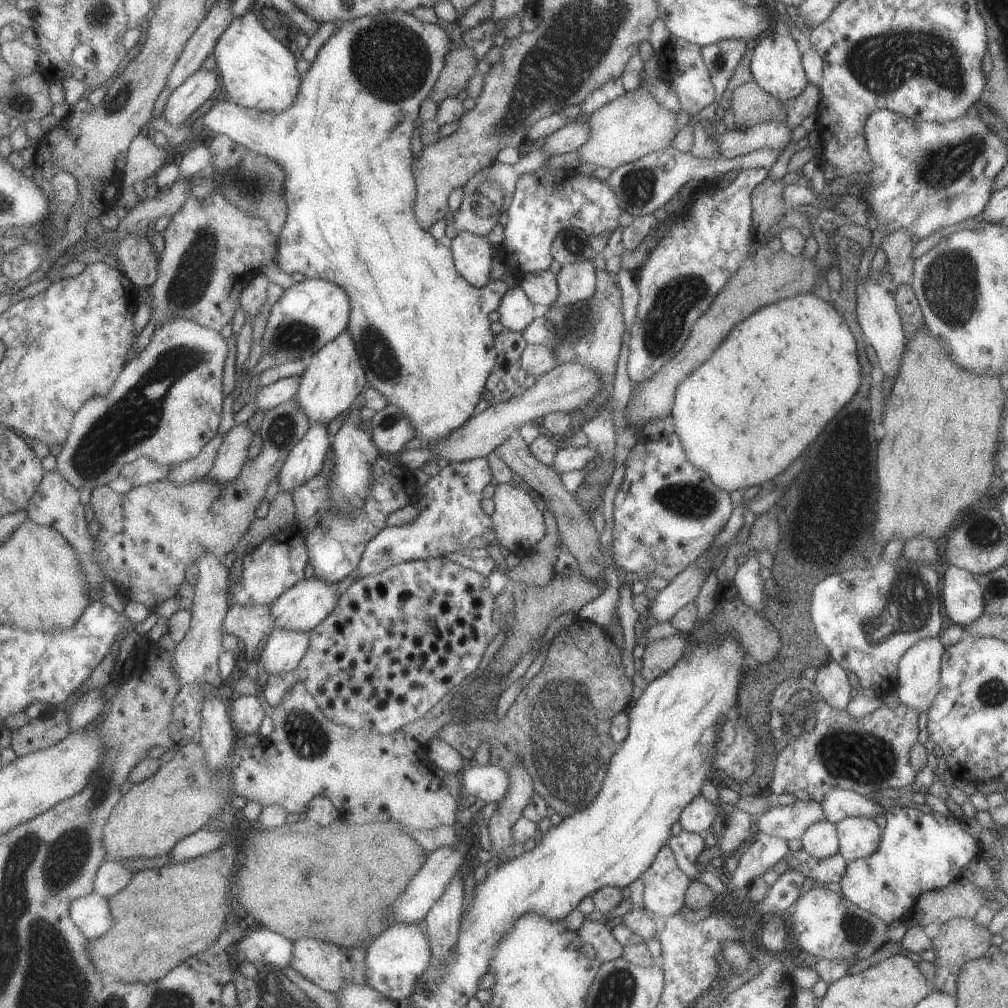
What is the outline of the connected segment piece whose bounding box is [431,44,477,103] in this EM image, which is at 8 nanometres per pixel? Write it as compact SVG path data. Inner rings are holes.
M461 44L447 51L444 65L431 90L431 98L440 103L444 98L456 97L465 90L467 81L476 70L477 61L473 49Z

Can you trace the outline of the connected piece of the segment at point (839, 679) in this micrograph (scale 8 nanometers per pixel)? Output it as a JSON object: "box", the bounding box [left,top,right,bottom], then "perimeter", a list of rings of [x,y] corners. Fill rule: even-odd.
{"box":[814,660,852,711],"perimeter":[[[833,660],[816,669],[814,685],[821,698],[834,709],[845,711],[852,689],[845,671]]]}

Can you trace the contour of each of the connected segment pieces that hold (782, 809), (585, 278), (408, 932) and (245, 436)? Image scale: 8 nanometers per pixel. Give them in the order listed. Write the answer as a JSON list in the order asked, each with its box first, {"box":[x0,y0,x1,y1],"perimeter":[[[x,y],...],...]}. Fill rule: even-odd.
[{"box":[755,799,825,841],"perimeter":[[[797,799],[793,804],[776,804],[766,810],[757,817],[755,831],[788,841],[800,838],[810,824],[825,820],[825,813],[818,802]]]},{"box":[553,261,597,306],"perimeter":[[[589,261],[561,266],[556,275],[558,288],[553,306],[573,304],[589,298],[594,293],[597,271]]]},{"box":[365,922,430,1000],"perimeter":[[[393,922],[365,950],[366,984],[391,1000],[408,998],[414,991],[416,978],[429,965],[430,942],[423,922]]]},{"box":[205,422,254,484],"perimeter":[[[246,422],[231,427],[224,434],[216,459],[205,477],[219,484],[232,481],[248,459],[247,449],[254,434]]]}]

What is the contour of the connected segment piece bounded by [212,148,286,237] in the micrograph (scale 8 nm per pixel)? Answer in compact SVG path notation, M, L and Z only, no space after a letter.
M246 148L239 166L224 171L222 175L217 175L216 170L213 170L212 176L215 187L226 196L231 204L252 217L265 220L268 229L276 237L278 236L286 219L286 202L283 198L284 188L282 187L284 174L276 162Z

